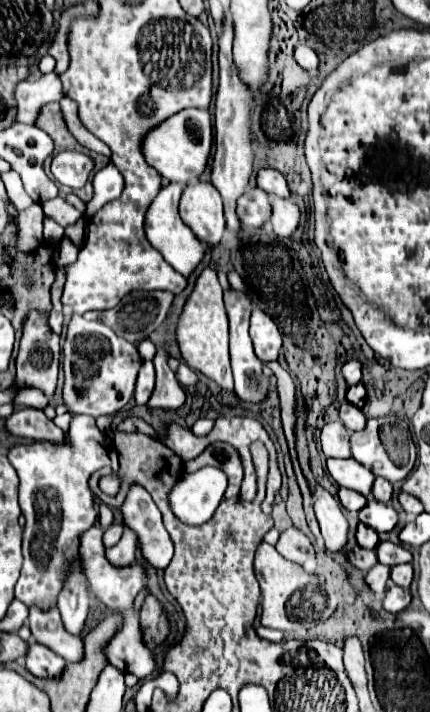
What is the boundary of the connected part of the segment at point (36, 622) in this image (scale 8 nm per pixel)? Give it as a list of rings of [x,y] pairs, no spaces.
[[[32,607],[28,623],[30,623],[32,639],[56,651],[68,663],[80,661],[84,657],[82,637],[68,635],[68,631],[64,631],[64,623],[60,619],[58,607],[50,607],[48,611],[40,611],[40,607]]]

